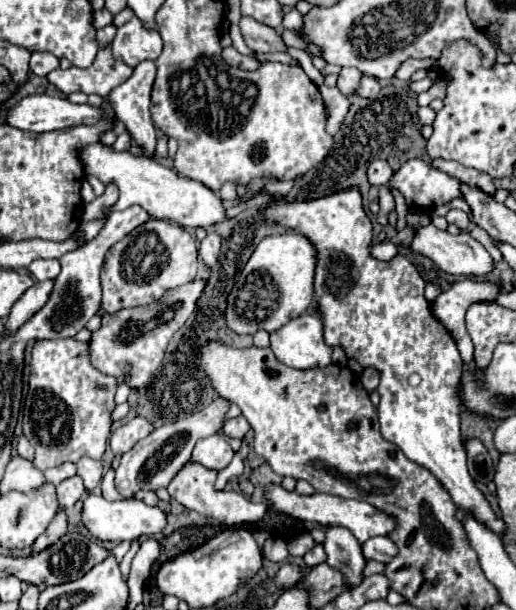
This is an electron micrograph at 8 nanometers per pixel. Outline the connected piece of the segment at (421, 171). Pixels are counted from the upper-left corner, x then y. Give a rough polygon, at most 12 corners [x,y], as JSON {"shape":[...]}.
{"shape":[[416,158],[388,184],[410,208],[462,198],[460,180]]}

